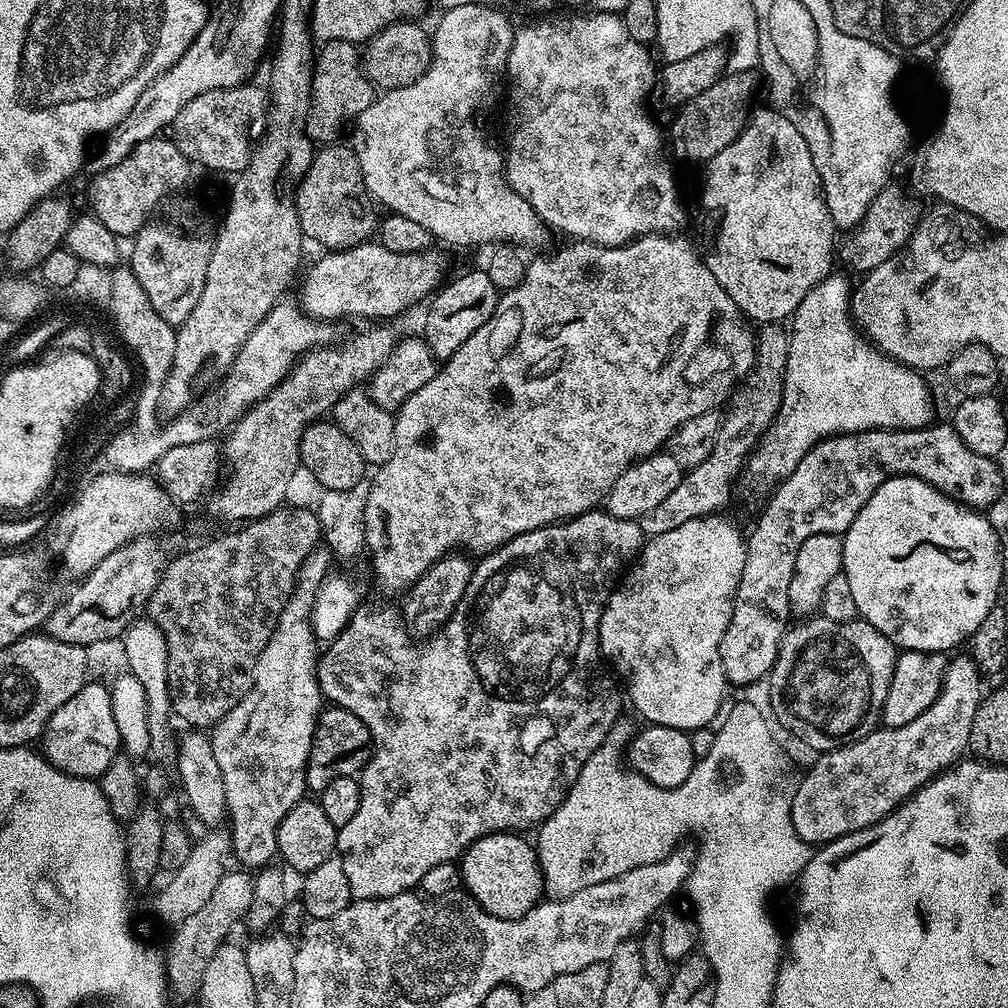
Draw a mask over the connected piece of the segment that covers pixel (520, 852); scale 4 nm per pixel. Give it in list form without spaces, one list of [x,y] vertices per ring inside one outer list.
[[[515,831],[495,832],[478,838],[464,849],[458,860],[459,883],[463,891],[473,896],[492,916],[503,920],[520,920],[531,908],[541,903],[545,895],[544,879],[536,849]]]

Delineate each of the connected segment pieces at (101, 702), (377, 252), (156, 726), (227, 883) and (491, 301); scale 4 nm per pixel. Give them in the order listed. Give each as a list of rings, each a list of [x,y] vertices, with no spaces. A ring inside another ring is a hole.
[[[85,683],[84,687],[64,705],[59,706],[52,717],[48,720],[42,735],[42,755],[49,760],[58,770],[62,770],[71,776],[86,776],[98,778],[114,762],[116,756],[121,755],[122,747],[118,732],[118,725],[114,720],[114,713],[111,710],[111,694],[103,684]]]
[[[365,242],[323,255],[309,266],[298,304],[309,316],[325,322],[337,322],[343,316],[396,316],[419,300],[427,301],[445,279],[444,260],[436,250],[394,254],[379,242]]]
[[[136,618],[128,625],[122,641],[127,671],[138,678],[146,694],[150,742],[152,743],[151,755],[153,757],[156,755],[160,759],[157,761],[160,762],[166,762],[162,760],[175,761],[178,748],[174,743],[174,736],[172,740],[171,734],[168,733],[168,727],[171,726],[172,720],[174,721],[174,713],[168,685],[168,651],[162,630],[153,620]]]
[[[225,871],[224,876],[214,886],[210,899],[204,903],[202,910],[190,914],[181,924],[175,925],[172,941],[168,944],[166,955],[166,971],[171,987],[180,996],[195,997],[200,990],[202,976],[206,971],[209,956],[220,944],[229,939],[232,927],[243,921],[244,915],[250,910],[252,897],[252,876],[247,871]]]
[[[487,271],[464,272],[457,280],[450,280],[431,297],[422,329],[424,341],[440,362],[450,359],[458,350],[458,346],[462,346],[462,342],[466,342],[466,338],[470,338],[470,334],[478,330],[478,326],[487,324],[496,315],[498,299],[498,290],[494,282],[490,282]]]

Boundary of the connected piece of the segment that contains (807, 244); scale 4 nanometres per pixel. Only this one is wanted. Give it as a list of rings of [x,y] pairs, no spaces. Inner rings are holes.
[[[755,108],[737,131],[734,142],[718,150],[718,154],[703,165],[700,208],[716,223],[712,245],[703,257],[710,274],[718,278],[718,286],[730,294],[749,321],[784,322],[795,312],[802,298],[806,298],[809,290],[833,271],[832,256],[834,260],[838,229],[830,218],[820,175],[818,170],[814,170],[814,150],[806,146],[806,138],[798,134],[794,122],[790,122],[783,111]]]

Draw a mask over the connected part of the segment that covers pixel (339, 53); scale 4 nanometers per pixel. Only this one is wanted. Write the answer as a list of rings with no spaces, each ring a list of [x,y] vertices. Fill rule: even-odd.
[[[345,40],[330,41],[314,56],[312,105],[308,111],[308,121],[304,124],[304,132],[320,146],[339,141],[340,131],[347,124],[349,127],[362,114],[362,110],[366,110],[366,106],[376,100],[377,95],[377,89],[364,73],[361,49]]]

